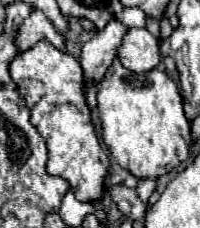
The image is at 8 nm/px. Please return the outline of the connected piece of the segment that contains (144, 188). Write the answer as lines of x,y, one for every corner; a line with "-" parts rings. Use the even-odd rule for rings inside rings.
154,178
154,180
140,180
140,182
138,182
138,188
136,188
136,190
138,190
138,196
142,198
142,202
148,202
150,194
152,194
154,188
156,188
156,182
158,182
156,178

